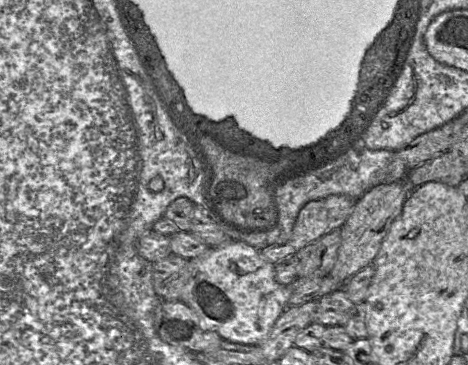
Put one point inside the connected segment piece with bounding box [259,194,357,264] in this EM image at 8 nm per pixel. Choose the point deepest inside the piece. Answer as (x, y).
(317, 218)

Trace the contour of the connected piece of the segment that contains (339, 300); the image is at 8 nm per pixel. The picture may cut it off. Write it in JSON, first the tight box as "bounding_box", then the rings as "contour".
{"bounding_box":[314,289,355,326],"contour":[[[344,289],[335,290],[318,299],[314,322],[323,326],[344,326],[354,313],[355,304]]]}

